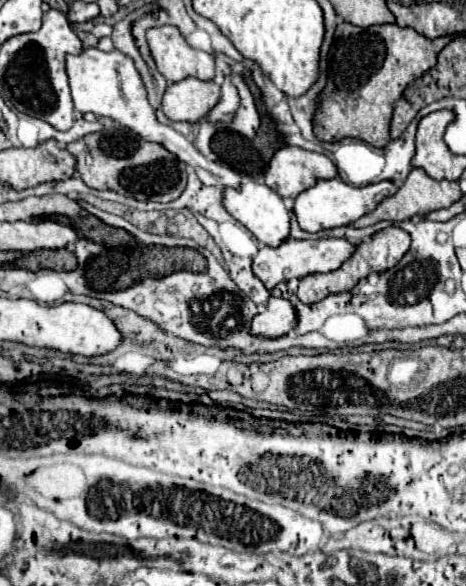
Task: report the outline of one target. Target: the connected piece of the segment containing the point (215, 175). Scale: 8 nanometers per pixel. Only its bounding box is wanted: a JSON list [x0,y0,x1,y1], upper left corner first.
[67,48,241,188]

